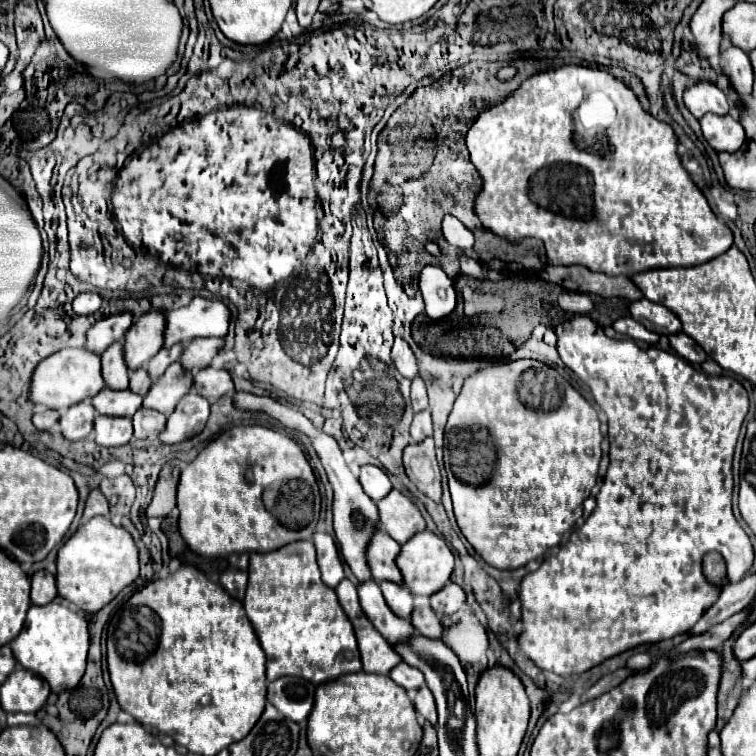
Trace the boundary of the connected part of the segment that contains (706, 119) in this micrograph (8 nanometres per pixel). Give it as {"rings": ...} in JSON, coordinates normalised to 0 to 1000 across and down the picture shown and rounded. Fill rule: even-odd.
{"rings":[[[935,149],[927,155],[927,173],[930,181],[935,184],[935,189],[948,200],[962,200],[962,202],[972,202],[983,187],[985,187],[985,176],[980,163],[970,155],[970,149],[962,152],[943,152]]]}

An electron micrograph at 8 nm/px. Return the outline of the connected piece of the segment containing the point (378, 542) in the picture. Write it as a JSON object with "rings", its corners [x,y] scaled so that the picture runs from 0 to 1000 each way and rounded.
{"rings":[[[499,702],[491,713],[491,721],[485,724],[485,739],[488,750],[493,755],[493,763],[501,769],[517,769],[525,774],[536,774],[533,761],[525,750],[525,734],[530,731],[530,724],[507,702]]]}

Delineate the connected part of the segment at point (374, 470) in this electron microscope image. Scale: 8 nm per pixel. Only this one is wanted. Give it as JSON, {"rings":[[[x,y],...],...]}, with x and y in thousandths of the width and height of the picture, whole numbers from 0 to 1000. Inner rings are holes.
{"rings":[[[485,615],[476,622],[475,636],[483,647],[483,652],[493,660],[493,663],[501,663],[507,660],[509,655],[515,655],[515,649],[520,647],[512,626],[507,626],[501,618],[496,615]]]}

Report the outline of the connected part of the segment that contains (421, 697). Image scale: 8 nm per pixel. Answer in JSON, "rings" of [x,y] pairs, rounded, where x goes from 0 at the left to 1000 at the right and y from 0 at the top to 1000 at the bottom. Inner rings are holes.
{"rings":[[[557,909],[557,914],[552,914],[549,938],[562,954],[567,954],[570,959],[578,959],[578,938],[575,938],[575,930],[573,930],[573,919],[565,909]]]}

